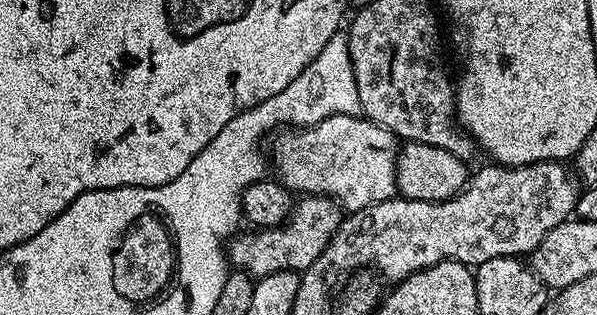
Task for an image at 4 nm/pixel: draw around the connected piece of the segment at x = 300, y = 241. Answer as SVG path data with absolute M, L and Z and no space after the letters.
M327 195L303 196L295 204L292 214L288 216L288 221L283 227L256 229L251 232L253 235L237 234L227 244L227 262L235 270L243 271L245 275L253 277L279 271L302 273L319 257L322 249L326 249L330 237L338 229L341 218L341 208Z

